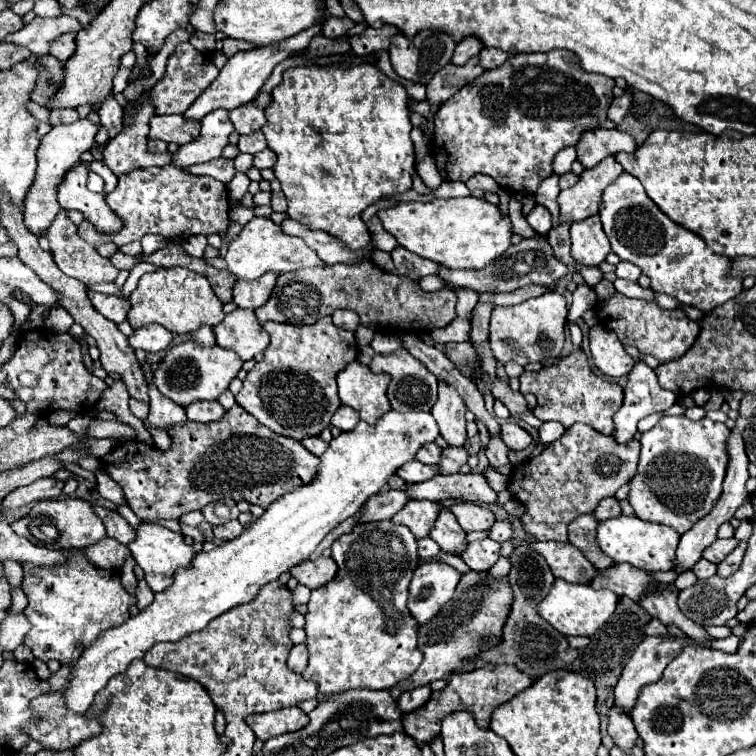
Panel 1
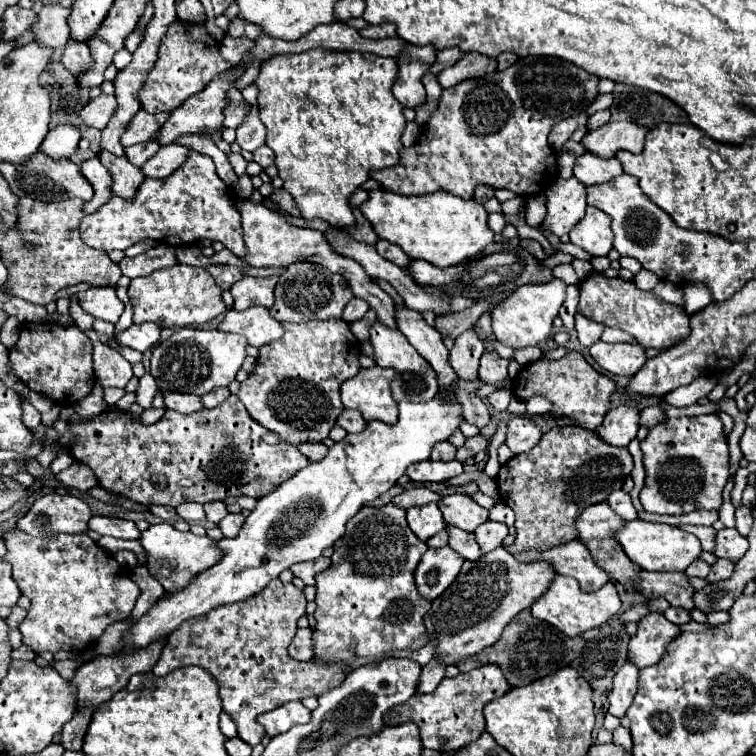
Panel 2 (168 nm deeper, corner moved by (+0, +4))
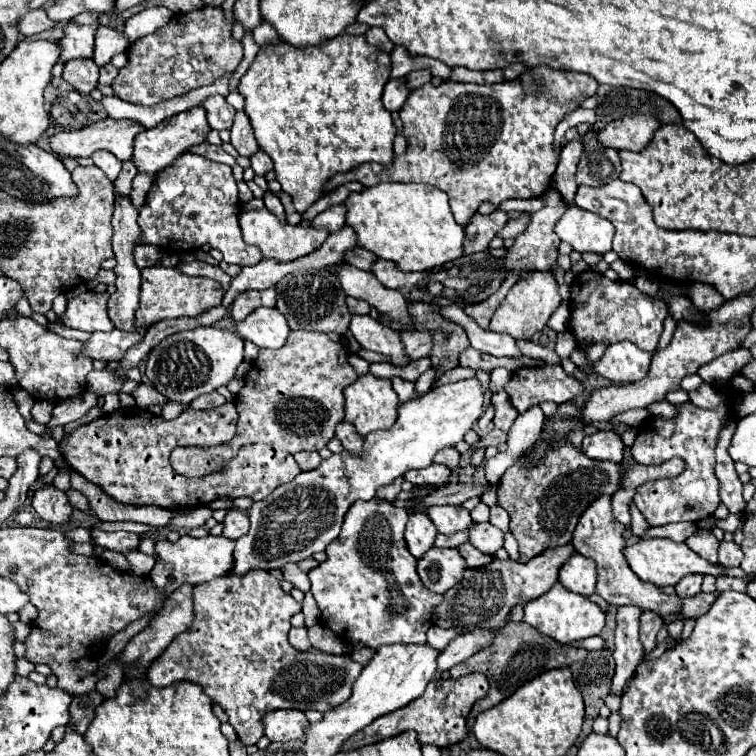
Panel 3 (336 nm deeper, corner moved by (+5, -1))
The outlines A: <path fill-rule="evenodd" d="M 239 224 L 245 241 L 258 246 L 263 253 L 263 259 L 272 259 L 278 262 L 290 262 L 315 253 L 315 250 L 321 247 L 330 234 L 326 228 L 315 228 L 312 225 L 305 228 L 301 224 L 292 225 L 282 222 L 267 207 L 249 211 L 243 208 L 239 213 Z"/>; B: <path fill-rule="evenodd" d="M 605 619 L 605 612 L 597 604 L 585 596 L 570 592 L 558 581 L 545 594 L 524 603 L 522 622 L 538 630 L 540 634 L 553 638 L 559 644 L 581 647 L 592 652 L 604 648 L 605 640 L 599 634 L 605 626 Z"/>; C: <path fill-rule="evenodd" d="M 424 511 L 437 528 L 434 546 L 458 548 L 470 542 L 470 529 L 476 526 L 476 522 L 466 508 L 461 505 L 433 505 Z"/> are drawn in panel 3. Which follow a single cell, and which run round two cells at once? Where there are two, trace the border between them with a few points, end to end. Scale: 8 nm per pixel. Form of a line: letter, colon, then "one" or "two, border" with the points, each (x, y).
A: one
B: two, border (599, 636), (589, 635), (569, 644)
C: two, border (474, 521), (465, 529), (447, 534), (438, 533)

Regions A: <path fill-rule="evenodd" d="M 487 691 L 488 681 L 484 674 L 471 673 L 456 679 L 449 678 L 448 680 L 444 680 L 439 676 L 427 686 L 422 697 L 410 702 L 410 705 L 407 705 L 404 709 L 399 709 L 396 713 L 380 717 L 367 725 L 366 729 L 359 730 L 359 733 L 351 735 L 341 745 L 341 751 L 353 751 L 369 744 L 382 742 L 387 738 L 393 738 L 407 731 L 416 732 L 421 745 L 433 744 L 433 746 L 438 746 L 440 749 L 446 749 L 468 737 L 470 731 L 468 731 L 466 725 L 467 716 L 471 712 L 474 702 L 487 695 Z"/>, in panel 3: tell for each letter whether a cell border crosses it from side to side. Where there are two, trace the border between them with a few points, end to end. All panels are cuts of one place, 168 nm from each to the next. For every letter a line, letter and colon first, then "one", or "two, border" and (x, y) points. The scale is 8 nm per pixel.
A: one

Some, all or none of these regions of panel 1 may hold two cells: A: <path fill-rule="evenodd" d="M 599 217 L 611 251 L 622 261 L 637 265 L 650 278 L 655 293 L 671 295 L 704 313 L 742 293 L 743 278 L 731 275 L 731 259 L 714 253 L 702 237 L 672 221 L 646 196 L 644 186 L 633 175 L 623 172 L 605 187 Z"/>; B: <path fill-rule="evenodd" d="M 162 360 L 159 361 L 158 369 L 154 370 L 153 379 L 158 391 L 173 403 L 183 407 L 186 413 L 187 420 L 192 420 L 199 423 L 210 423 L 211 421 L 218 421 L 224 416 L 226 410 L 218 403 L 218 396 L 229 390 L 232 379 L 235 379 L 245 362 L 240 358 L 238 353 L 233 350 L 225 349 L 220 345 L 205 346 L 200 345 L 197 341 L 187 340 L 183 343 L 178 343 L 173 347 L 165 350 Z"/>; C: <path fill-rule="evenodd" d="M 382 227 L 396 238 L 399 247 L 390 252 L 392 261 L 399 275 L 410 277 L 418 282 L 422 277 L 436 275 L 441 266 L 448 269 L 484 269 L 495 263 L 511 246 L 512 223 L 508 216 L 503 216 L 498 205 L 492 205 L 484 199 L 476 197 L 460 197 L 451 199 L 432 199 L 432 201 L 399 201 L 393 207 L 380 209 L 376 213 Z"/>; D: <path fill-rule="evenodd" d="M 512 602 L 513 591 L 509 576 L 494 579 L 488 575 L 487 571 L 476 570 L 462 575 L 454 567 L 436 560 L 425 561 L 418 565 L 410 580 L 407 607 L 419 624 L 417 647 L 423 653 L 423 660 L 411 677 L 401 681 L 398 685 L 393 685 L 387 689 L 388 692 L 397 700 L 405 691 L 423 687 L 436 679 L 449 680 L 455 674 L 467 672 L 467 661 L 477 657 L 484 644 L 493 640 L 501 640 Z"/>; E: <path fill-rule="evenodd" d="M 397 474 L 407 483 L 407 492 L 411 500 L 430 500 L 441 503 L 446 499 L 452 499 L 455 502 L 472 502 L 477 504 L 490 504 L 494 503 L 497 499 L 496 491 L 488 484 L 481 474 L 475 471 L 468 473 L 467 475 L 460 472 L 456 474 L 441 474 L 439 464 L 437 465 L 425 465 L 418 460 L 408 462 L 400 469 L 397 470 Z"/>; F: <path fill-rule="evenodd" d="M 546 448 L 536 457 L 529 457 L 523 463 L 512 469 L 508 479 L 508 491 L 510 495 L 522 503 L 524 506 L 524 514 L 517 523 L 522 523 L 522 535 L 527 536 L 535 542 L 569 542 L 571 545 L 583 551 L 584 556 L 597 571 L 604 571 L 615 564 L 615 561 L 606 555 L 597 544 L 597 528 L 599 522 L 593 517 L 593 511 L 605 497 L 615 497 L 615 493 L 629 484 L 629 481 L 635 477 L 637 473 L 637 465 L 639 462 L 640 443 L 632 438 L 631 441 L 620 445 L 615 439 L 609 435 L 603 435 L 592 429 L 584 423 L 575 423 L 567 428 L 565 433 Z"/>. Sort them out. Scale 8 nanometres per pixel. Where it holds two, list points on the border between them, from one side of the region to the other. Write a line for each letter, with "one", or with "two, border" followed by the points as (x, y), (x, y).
A: one
B: two, border (216, 400), (195, 400), (183, 408)
C: two, border (399, 246), (401, 245), (409, 251), (441, 265)
D: two, border (462, 575), (455, 586), (451, 598), (430, 620), (419, 625)
E: two, border (440, 474), (436, 474), (428, 480), (407, 484)
F: two, border (592, 514), (585, 513), (573, 519), (566, 526), (566, 538), (569, 541)

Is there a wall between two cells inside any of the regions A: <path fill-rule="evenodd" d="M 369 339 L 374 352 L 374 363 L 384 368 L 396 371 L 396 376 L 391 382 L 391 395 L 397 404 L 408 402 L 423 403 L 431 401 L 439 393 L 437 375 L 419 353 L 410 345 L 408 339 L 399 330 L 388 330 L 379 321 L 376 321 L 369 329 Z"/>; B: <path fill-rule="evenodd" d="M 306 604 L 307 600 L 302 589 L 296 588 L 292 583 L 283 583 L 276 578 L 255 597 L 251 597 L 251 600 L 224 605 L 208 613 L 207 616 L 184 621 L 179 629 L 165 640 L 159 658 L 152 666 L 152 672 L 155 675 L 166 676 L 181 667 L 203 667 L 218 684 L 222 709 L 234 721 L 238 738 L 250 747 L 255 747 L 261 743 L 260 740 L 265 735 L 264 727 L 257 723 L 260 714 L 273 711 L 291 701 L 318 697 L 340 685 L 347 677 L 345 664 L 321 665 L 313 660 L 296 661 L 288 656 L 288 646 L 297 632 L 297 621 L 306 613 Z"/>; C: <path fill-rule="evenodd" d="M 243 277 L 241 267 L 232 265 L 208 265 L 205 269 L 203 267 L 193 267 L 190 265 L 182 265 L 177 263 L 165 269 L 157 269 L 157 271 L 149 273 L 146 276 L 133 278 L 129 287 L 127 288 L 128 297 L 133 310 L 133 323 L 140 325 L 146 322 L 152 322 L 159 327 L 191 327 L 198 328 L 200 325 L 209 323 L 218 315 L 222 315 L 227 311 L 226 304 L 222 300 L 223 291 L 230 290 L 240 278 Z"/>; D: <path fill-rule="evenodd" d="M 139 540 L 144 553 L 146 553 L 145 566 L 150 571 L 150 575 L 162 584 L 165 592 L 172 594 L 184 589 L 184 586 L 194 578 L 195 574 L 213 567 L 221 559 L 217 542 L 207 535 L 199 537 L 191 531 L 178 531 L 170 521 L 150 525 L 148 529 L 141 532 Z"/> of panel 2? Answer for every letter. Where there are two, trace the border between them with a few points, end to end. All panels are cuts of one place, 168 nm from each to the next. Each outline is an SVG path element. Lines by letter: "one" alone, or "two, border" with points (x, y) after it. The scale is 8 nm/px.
A: one
B: one
C: two, border (205, 269), (213, 280), (222, 291)
D: one

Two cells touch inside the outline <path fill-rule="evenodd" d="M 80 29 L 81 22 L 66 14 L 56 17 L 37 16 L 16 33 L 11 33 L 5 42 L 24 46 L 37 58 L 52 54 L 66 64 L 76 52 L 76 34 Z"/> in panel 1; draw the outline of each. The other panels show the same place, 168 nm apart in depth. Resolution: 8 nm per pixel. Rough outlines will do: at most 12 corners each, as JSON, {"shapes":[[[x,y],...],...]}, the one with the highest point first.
{"shapes":[[[62,14],[37,16],[5,42],[37,58],[51,54],[57,37],[80,32],[81,22]],[[76,34],[57,37],[51,54],[66,64],[76,52]]]}

